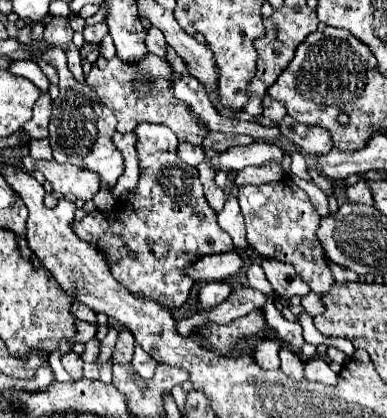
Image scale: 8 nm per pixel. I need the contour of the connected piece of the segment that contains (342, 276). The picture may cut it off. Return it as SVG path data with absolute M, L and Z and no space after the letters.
M326 258L328 261L328 266L330 267L330 270L332 271L332 275L338 283L343 283L345 281L357 281L359 279L359 275L354 273L350 270L345 270L341 268L340 266L332 263L330 259Z

